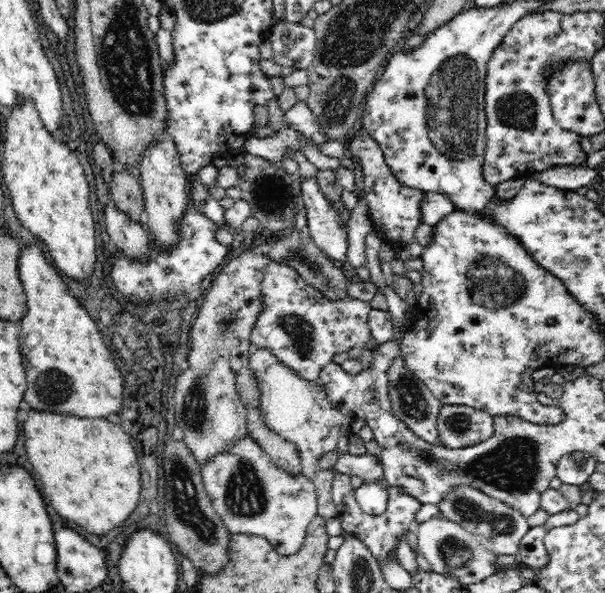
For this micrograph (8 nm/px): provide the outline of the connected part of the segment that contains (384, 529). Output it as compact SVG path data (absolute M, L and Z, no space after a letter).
M334 473L332 494L336 505L337 515L341 522L343 531L353 534L361 542L365 542L371 554L377 558L379 565L381 562L396 558L397 544L406 536L407 531L415 530L417 522L415 513L422 503L409 495L406 490L400 487L390 486L388 489L387 509L381 515L366 514L354 497L354 489L350 486L351 478L344 473Z

